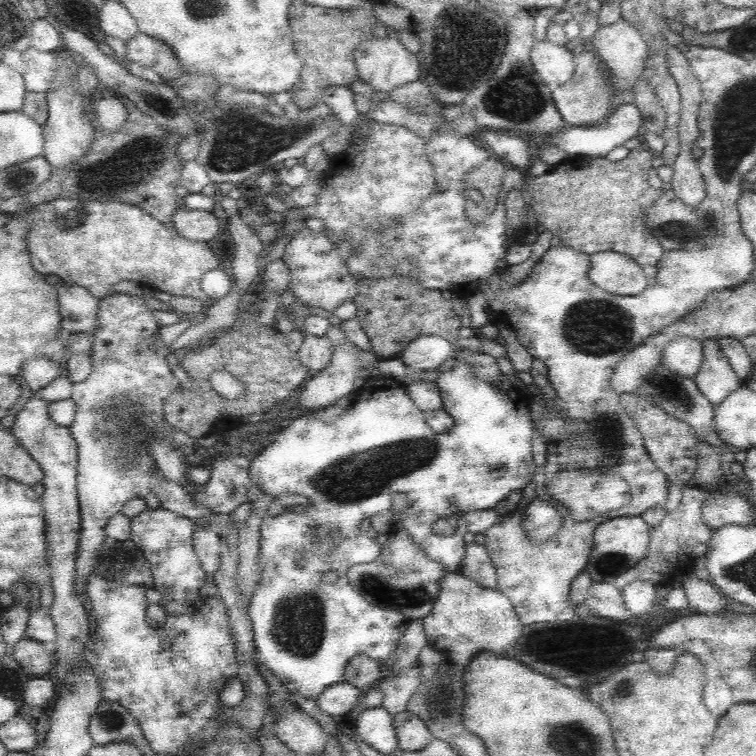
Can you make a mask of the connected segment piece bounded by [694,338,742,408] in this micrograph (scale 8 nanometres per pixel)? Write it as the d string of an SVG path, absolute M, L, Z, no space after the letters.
M718 338L702 340L702 364L698 376L694 378L698 390L708 398L708 402L718 408L726 396L742 388L738 374L734 372L730 358L722 352Z

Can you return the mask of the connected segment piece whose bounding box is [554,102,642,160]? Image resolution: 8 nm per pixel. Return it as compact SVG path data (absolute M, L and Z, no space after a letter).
M634 102L628 104L620 104L616 108L616 112L612 112L606 122L596 124L596 126L574 126L574 128L566 128L564 132L554 134L554 146L564 148L564 152L568 154L568 158L578 158L578 160L592 160L592 158L606 158L608 152L612 152L618 146L624 146L630 138L640 136L640 128L642 128L642 112Z

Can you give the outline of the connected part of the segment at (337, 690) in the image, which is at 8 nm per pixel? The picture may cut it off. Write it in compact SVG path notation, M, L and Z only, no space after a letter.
M334 684L330 688L326 688L326 692L318 698L318 706L322 708L322 712L326 714L332 714L334 718L342 718L346 716L352 708L358 708L360 706L360 700L362 700L362 690L354 688L352 684Z

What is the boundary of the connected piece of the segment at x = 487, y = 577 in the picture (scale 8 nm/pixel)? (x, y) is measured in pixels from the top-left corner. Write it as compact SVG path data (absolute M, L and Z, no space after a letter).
M468 544L458 572L484 588L496 588L496 568L488 556L488 550L480 544Z

